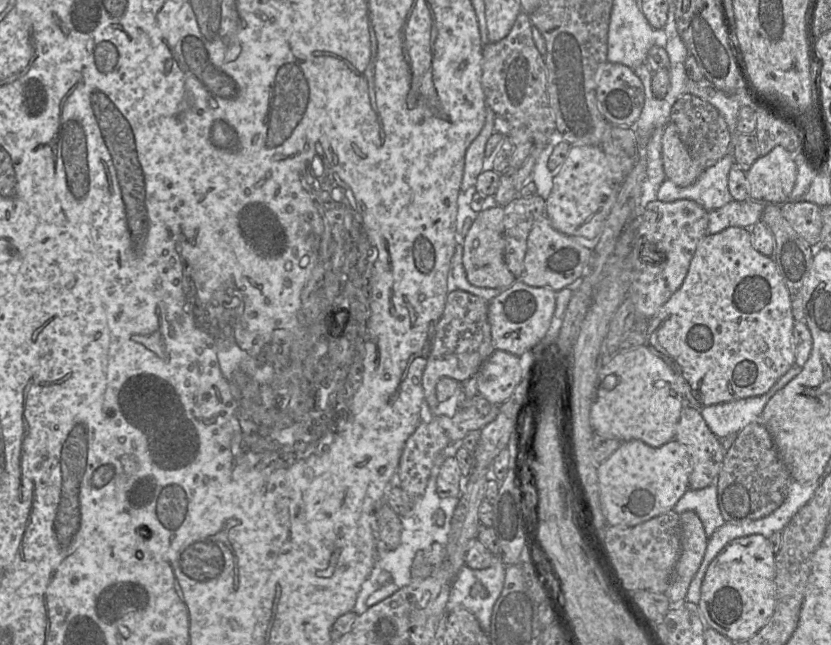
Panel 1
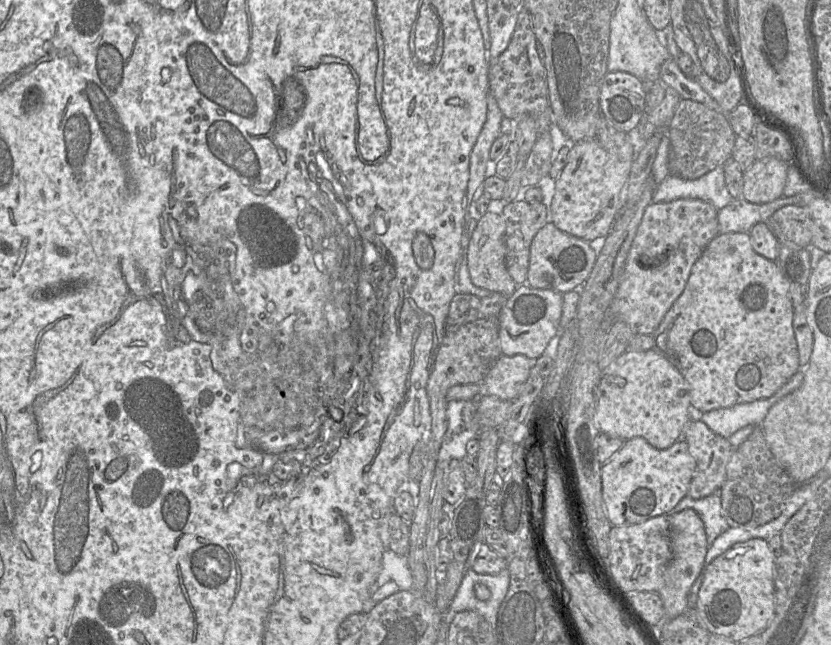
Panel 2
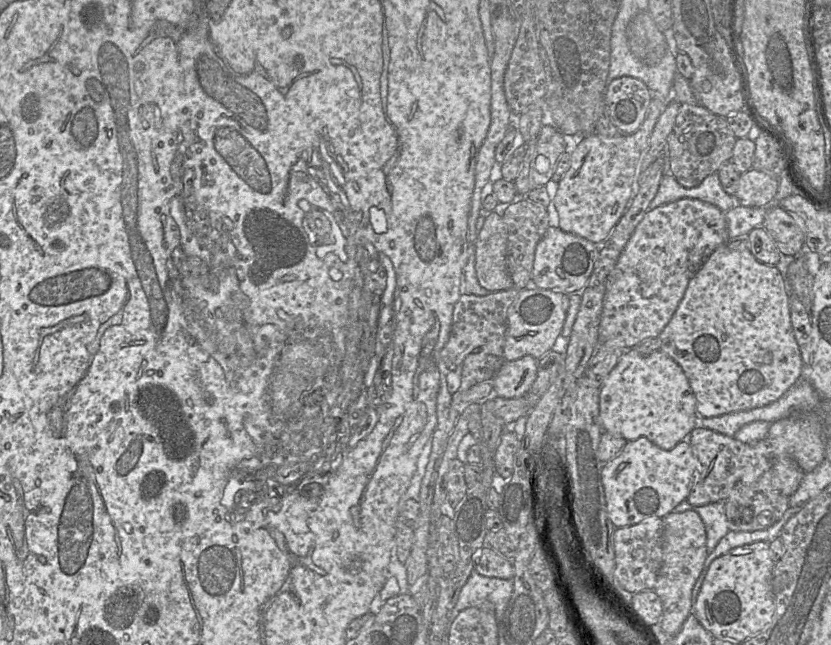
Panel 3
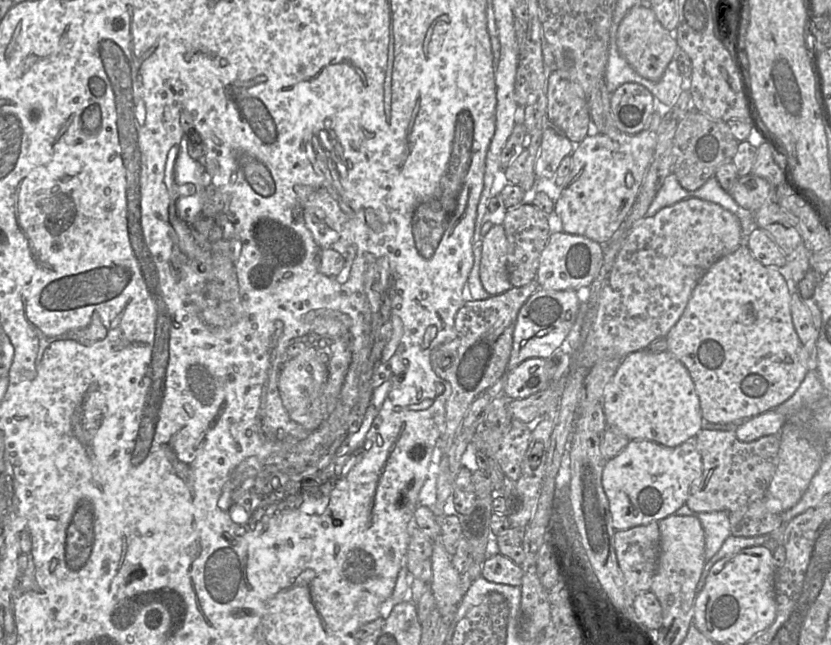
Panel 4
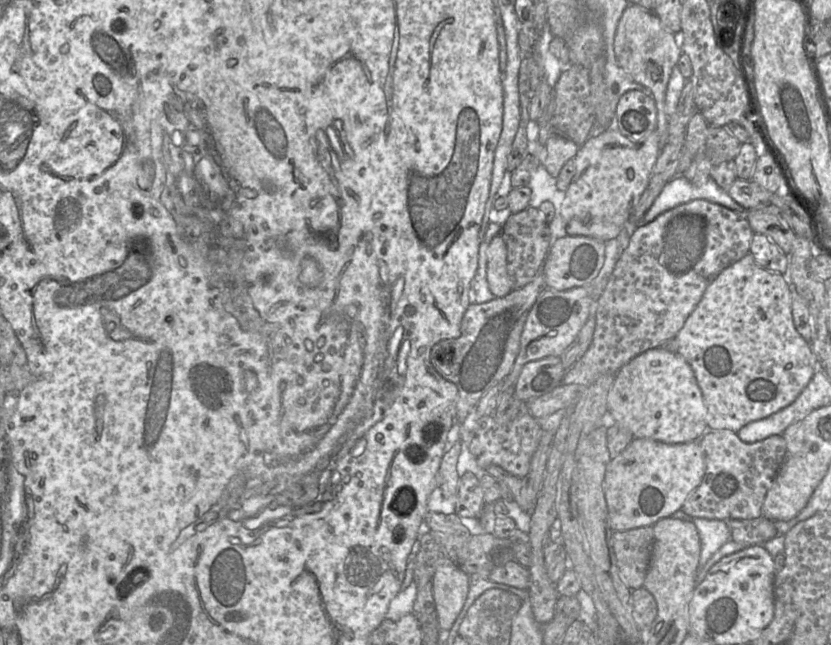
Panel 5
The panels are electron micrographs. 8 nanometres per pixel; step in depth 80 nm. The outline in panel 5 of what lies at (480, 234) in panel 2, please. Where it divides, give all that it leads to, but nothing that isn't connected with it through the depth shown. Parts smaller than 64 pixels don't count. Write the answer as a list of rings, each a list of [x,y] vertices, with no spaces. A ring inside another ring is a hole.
[[[501,234],[490,241],[487,251],[487,281],[489,289],[496,297],[510,293],[510,279],[507,273],[507,248]]]

